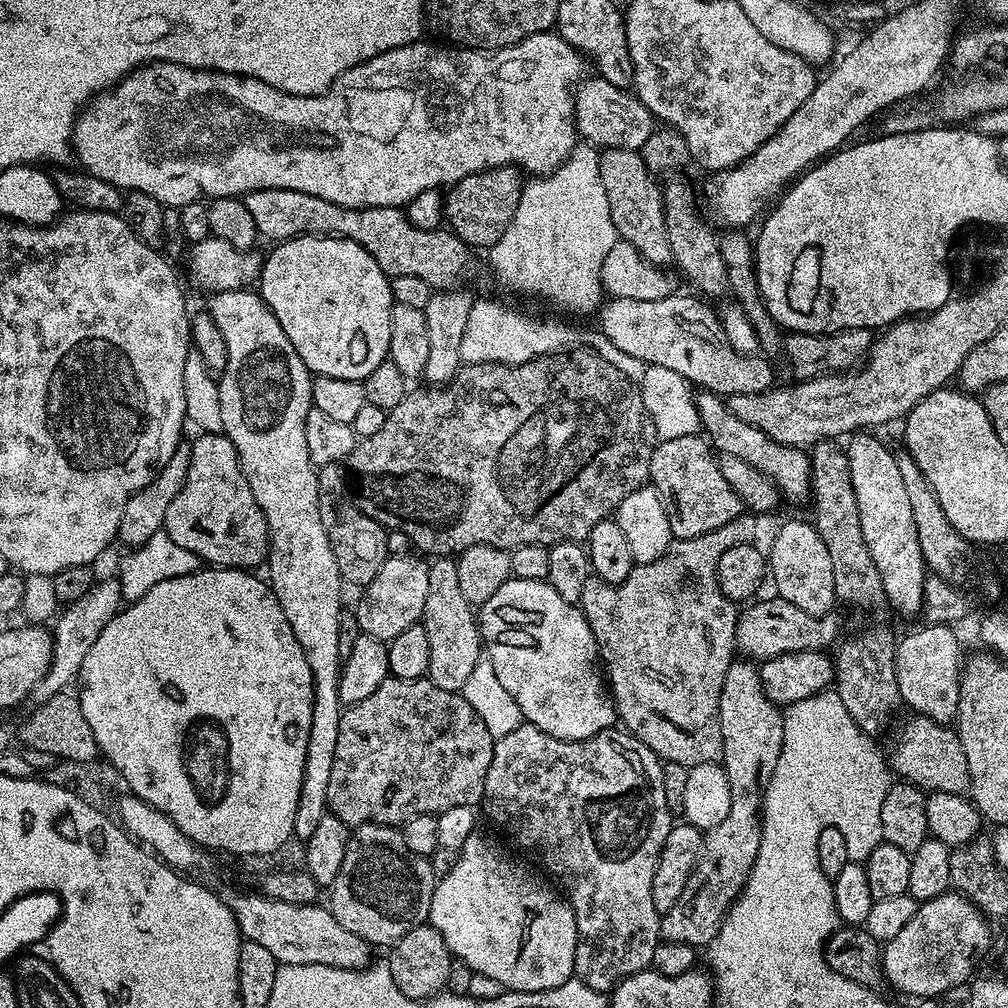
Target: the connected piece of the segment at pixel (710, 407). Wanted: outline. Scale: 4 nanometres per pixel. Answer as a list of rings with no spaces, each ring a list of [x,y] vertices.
[[[700,390],[695,393],[695,397],[703,435],[717,453],[725,452],[735,454],[737,458],[746,458],[746,462],[762,470],[762,474],[772,477],[785,501],[793,500],[800,504],[809,499],[812,490],[812,461],[804,448],[793,448],[791,444],[774,442],[762,430],[742,422],[738,414],[730,411],[723,396]]]

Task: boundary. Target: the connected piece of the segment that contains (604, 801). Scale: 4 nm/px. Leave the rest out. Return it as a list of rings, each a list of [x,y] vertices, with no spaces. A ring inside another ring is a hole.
[[[522,722],[510,734],[499,737],[494,746],[494,754],[490,758],[490,770],[486,774],[486,786],[482,801],[482,812],[489,816],[500,828],[516,828],[516,836],[524,840],[528,836],[528,844],[544,859],[544,864],[564,883],[563,891],[566,899],[571,904],[576,915],[576,957],[574,958],[575,979],[582,981],[586,986],[594,990],[608,994],[620,981],[636,972],[643,972],[651,965],[654,958],[654,950],[662,942],[660,938],[661,913],[654,906],[654,870],[658,866],[658,858],[662,854],[662,846],[666,846],[666,834],[670,834],[674,823],[673,809],[666,802],[666,790],[662,790],[662,770],[664,764],[660,757],[653,752],[637,736],[633,736],[627,730],[621,730],[613,726],[594,734],[585,740],[559,740],[542,730],[538,730],[533,724]],[[512,812],[524,816],[525,820],[519,820],[512,816]]]

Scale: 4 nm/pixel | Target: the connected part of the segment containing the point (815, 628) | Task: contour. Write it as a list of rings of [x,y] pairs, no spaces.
[[[757,599],[745,607],[749,607],[745,612],[743,609],[737,615],[736,646],[745,657],[763,662],[791,652],[822,652],[831,649],[841,639],[839,611],[815,616],[806,614],[806,610],[798,610],[798,606],[785,600],[771,599]]]

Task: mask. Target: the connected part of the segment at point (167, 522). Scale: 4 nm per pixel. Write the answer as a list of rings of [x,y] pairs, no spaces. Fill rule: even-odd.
[[[206,432],[197,435],[196,441],[190,444],[190,470],[186,474],[186,486],[170,502],[170,510],[166,510],[163,531],[168,533],[178,546],[190,550],[197,558],[208,566],[221,568],[242,568],[256,570],[268,559],[268,523],[264,511],[254,502],[254,493],[250,490],[250,482],[246,482],[246,474],[242,474],[242,466],[230,438],[219,432]]]

